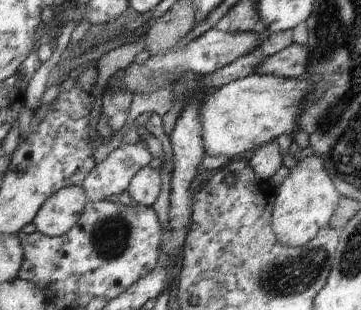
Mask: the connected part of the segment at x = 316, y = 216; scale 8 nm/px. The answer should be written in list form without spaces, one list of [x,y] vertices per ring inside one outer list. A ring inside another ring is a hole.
[[[313,153],[301,159],[277,188],[273,226],[279,242],[287,246],[308,244],[330,225],[330,220],[340,205],[341,196],[322,157]]]

